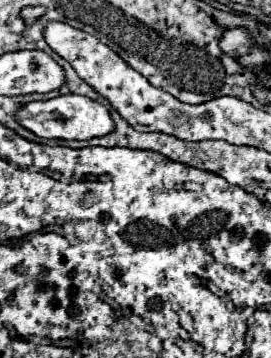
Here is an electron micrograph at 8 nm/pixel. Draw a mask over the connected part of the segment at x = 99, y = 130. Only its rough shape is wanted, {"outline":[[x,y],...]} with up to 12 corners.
{"outline":[[76,94],[30,102],[16,118],[40,138],[114,130],[104,104]]}

